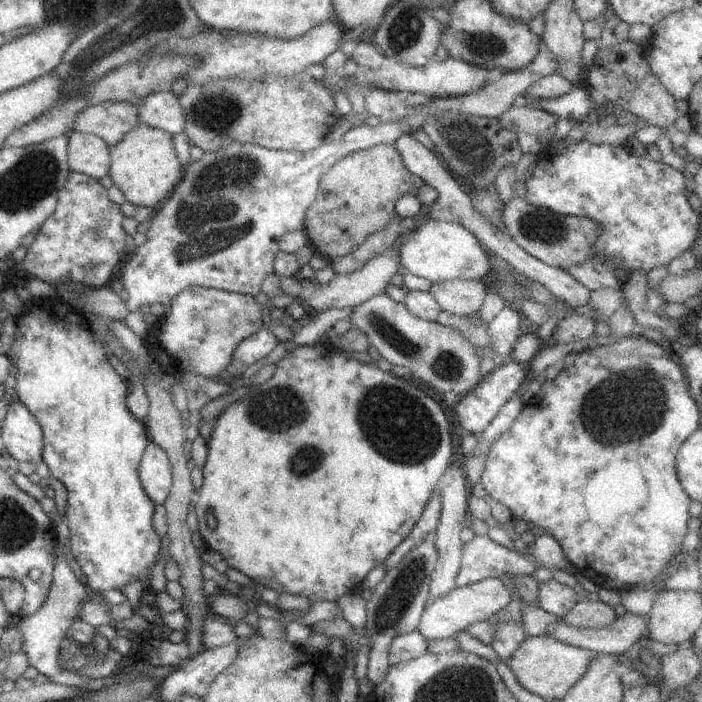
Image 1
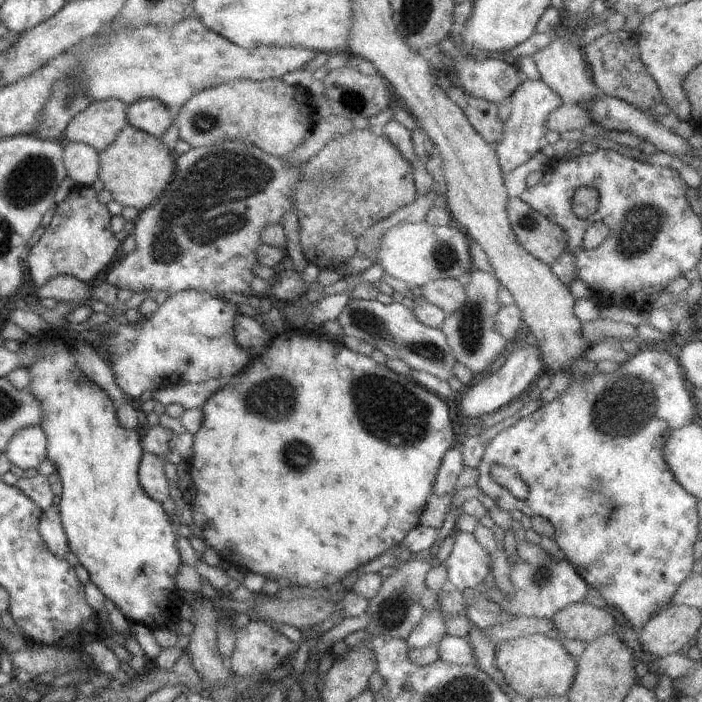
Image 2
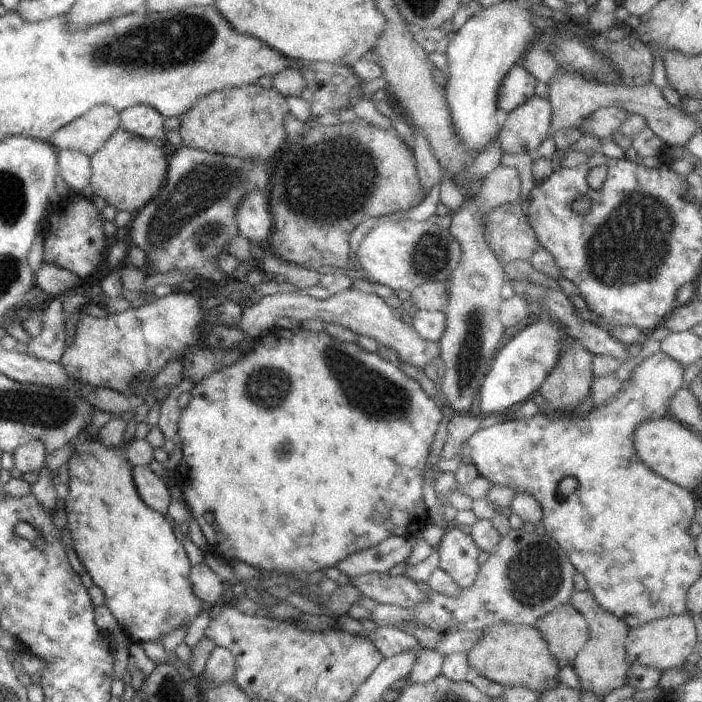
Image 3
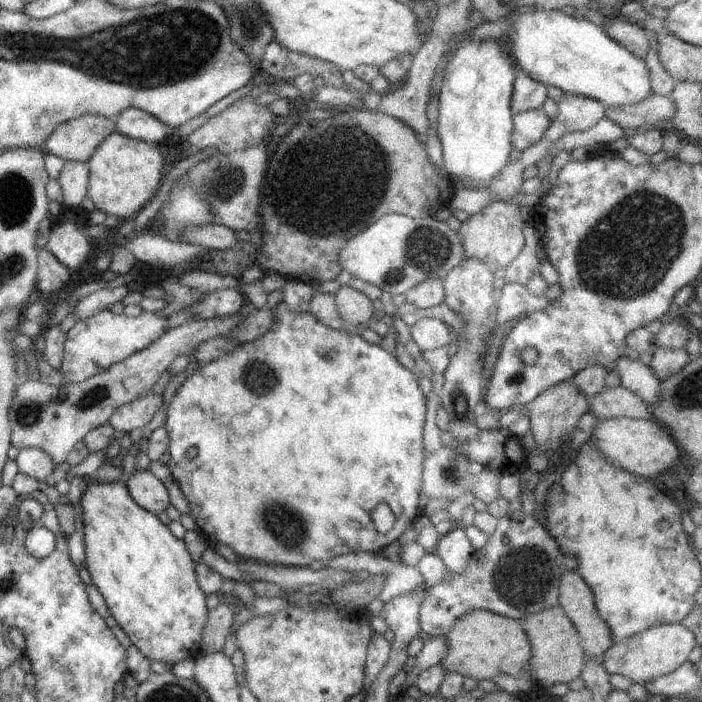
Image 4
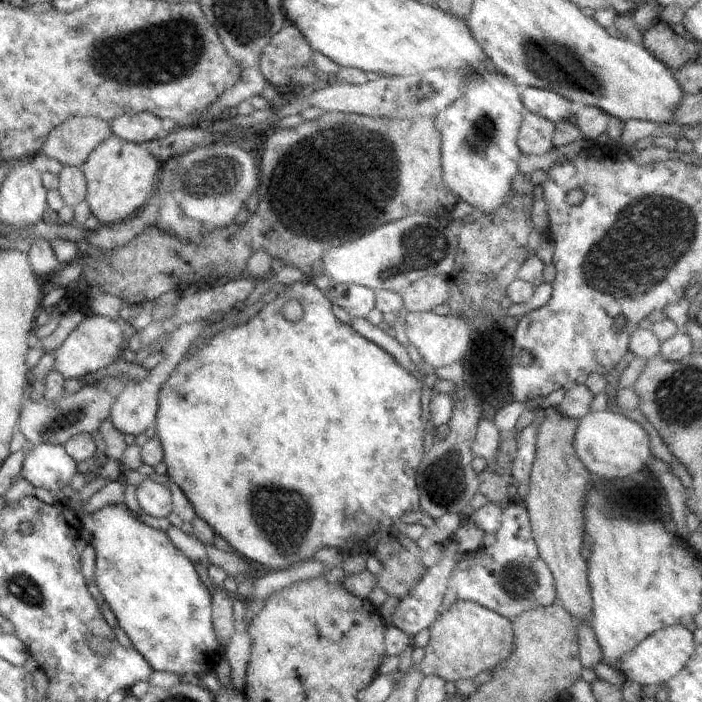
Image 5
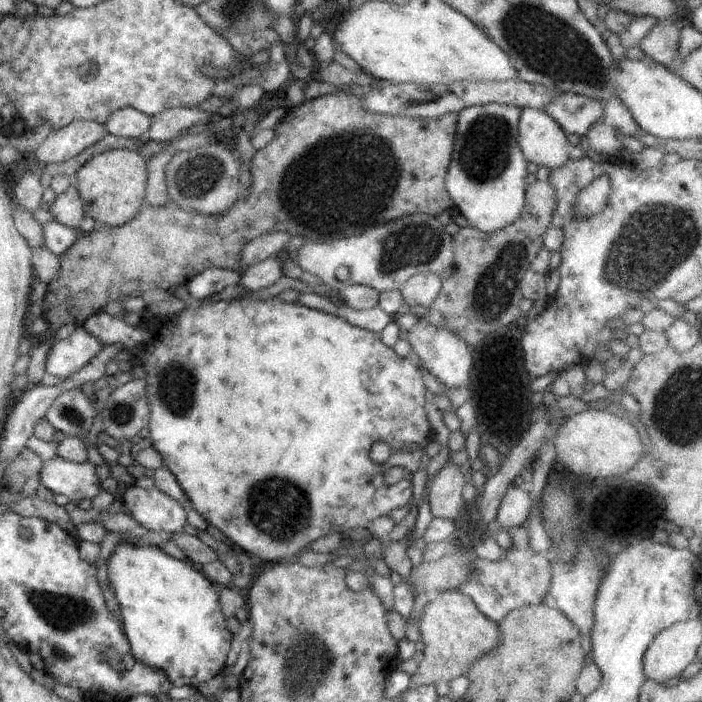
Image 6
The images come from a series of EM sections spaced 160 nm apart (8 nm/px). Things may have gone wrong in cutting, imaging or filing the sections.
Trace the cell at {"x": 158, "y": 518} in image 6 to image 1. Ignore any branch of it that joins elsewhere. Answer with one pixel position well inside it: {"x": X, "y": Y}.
{"x": 154, "y": 471}

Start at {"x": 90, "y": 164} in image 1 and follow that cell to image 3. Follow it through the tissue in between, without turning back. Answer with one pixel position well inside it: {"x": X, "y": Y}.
{"x": 73, "y": 167}

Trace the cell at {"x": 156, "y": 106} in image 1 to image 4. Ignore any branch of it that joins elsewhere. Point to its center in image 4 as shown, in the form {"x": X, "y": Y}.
{"x": 133, "y": 122}

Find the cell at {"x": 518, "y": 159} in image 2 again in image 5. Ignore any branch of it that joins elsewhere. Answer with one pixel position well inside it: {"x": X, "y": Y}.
{"x": 535, "y": 136}

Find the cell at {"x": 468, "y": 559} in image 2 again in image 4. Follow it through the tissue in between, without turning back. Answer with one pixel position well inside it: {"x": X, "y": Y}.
{"x": 452, "y": 548}

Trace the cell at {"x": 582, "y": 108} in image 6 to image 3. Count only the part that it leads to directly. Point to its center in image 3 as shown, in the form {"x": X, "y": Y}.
{"x": 518, "y": 85}

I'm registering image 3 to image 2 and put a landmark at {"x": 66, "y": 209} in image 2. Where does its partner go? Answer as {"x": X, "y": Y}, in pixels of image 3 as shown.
{"x": 66, "y": 209}

